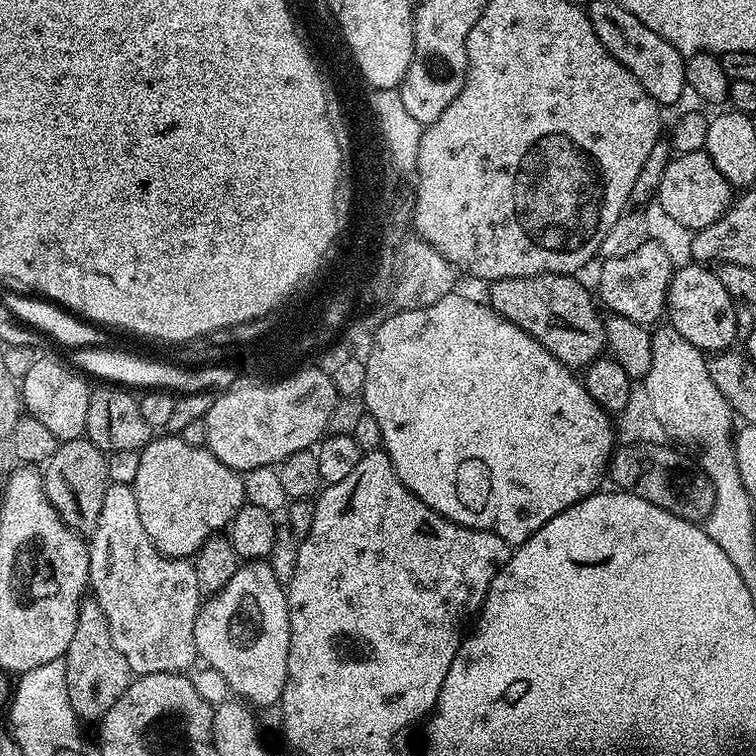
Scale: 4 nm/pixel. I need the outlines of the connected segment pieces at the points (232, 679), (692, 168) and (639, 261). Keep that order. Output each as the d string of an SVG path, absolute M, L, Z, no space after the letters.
M254 560L241 563L234 578L230 578L230 582L222 586L222 590L211 593L201 603L200 612L194 622L194 646L197 657L201 661L205 660L224 679L232 691L229 693L235 694L241 701L252 706L275 705L279 701L288 673L290 614L285 585L280 584L278 578L274 578L274 570L267 562Z
M705 151L681 152L673 155L671 159L669 159L666 170L662 174L662 182L658 186L654 197L655 203L660 203L661 210L664 211L674 223L681 224L684 228L692 228L691 230L699 230L710 226L710 222L718 222L733 199L734 189L732 185L726 182L726 178L722 178L722 173L718 170L718 166L714 166L714 162Z
M650 238L630 254L622 254L622 258L604 260L601 265L598 300L605 309L609 308L607 311L611 315L628 318L645 326L655 325L665 315L674 263L656 238Z

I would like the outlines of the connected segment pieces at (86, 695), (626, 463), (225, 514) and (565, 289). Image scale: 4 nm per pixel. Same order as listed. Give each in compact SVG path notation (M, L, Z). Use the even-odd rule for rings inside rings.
M94 598L85 599L81 604L78 626L74 626L74 638L70 638L70 646L63 659L70 706L84 722L96 722L103 718L134 679L134 673L129 670L126 658L118 654L118 646L114 646L114 638L110 638L106 614L102 614L102 606L98 606Z
M664 442L619 445L609 460L608 476L619 491L645 498L656 508L665 509L669 515L681 517L687 523L705 521L715 502L715 490L703 470Z
M160 434L152 438L144 448L139 451L140 461L138 462L138 474L135 475L131 484L134 490L134 498L138 500L138 515L142 517L142 526L146 530L146 534L150 534L150 542L154 542L154 546L163 556L173 558L192 558L195 557L198 549L210 539L210 537L223 533L231 524L234 514L246 503L244 499L244 478L241 473L235 472L230 466L226 466L222 462L218 462L218 458L214 453L205 451L204 456L198 456L198 449L184 442L180 434Z
M543 272L541 276L493 280L487 285L488 297L486 300L499 316L505 316L510 322L514 322L514 326L518 326L526 334L530 334L530 338L534 338L547 352L554 354L554 358L558 358L558 362L562 362L573 370L583 370L593 360L599 360L605 351L605 317L600 316L601 309L594 299L593 293L591 296L576 279L577 277L572 274Z

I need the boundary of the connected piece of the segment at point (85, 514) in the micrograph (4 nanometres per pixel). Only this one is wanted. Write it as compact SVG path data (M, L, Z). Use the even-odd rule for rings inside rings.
M85 436L61 441L55 454L45 463L42 475L47 498L58 510L64 524L81 534L91 533L110 483L105 452Z

